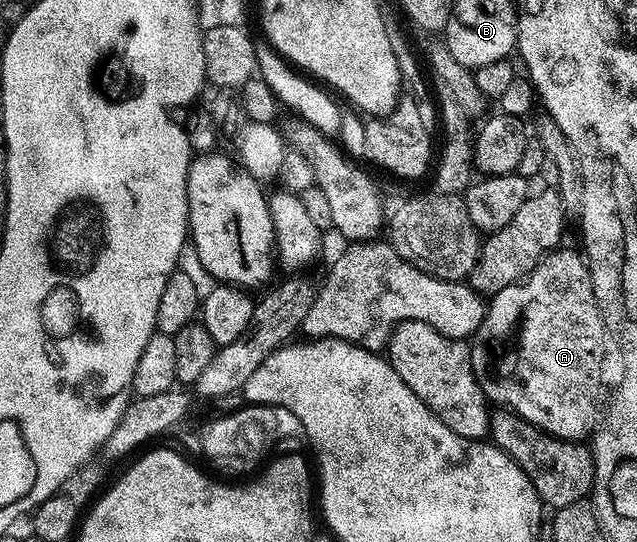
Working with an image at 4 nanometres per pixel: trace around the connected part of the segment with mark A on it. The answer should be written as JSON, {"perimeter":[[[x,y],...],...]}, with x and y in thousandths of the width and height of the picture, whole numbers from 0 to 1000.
{"perimeter":[[[887,459],[856,470],[829,509],[766,552],[761,587],[739,625],[736,648],[743,692],[776,751],[804,758],[867,806],[911,817],[940,786],[937,747],[943,742],[943,673],[950,668],[953,611],[934,554],[923,482],[907,463],[906,470]]]}

